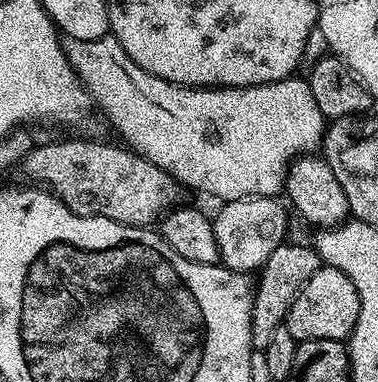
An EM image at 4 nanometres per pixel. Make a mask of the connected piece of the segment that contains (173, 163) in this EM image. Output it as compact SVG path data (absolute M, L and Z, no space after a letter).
M110 34L97 38L96 40L63 40L63 49L71 63L71 69L79 75L80 82L90 94L92 101L103 111L108 122L115 127L119 134L120 141L126 142L133 151L143 156L151 163L155 163L163 171L167 171L175 181L180 185L188 184L191 188L196 188L199 192L208 192L211 196L216 196L219 202L228 200L240 200L246 196L273 196L278 197L284 191L287 170L292 163L299 159L300 156L306 156L314 153L322 145L323 134L325 131L325 117L317 106L317 101L313 98L313 90L309 90L306 79L288 78L278 80L272 84L257 84L254 88L189 88L185 84L174 84L165 78L157 78L157 74L149 74L149 70L141 70L129 54L125 54L125 46L117 42L117 38Z

